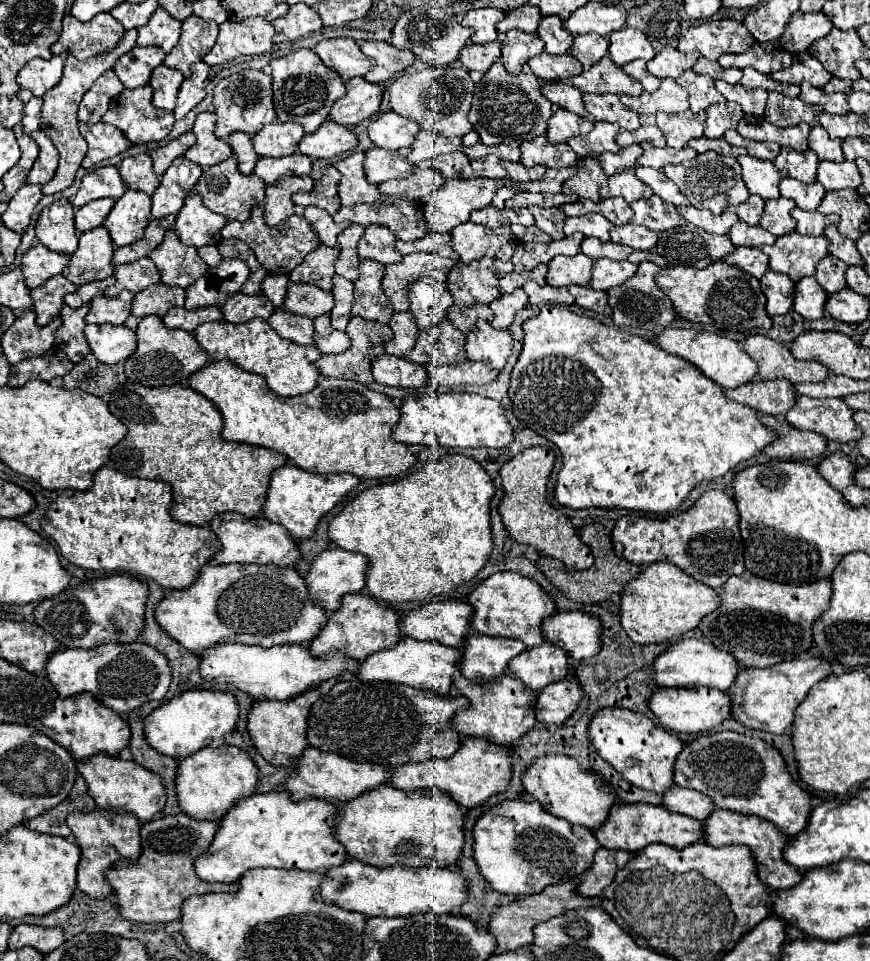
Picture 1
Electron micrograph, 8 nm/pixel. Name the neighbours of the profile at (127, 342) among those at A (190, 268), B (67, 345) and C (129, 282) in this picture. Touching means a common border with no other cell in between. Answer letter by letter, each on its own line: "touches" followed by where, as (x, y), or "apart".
A: apart
B: touches (86, 339)
C: apart

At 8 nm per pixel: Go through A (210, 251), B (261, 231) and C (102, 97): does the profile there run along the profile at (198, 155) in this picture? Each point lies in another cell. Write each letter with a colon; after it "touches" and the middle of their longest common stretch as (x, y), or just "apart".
A: apart
B: apart
C: apart

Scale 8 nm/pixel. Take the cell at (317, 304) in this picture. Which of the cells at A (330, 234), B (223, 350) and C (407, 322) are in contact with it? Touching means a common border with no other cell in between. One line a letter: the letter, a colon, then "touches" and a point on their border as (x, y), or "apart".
A: apart
B: apart
C: apart

